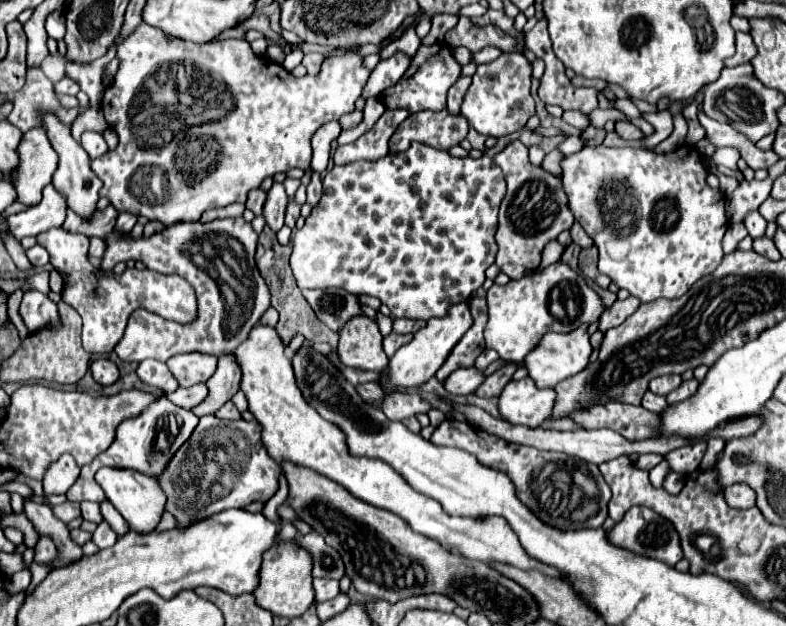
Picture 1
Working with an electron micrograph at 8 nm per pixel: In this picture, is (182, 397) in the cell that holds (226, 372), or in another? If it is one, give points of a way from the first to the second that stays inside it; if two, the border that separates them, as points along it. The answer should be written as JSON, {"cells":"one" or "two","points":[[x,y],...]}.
{"cells":"two","points":[[191,410],[193,407],[199,405],[199,403],[204,402],[205,397],[208,395],[206,383]]}

